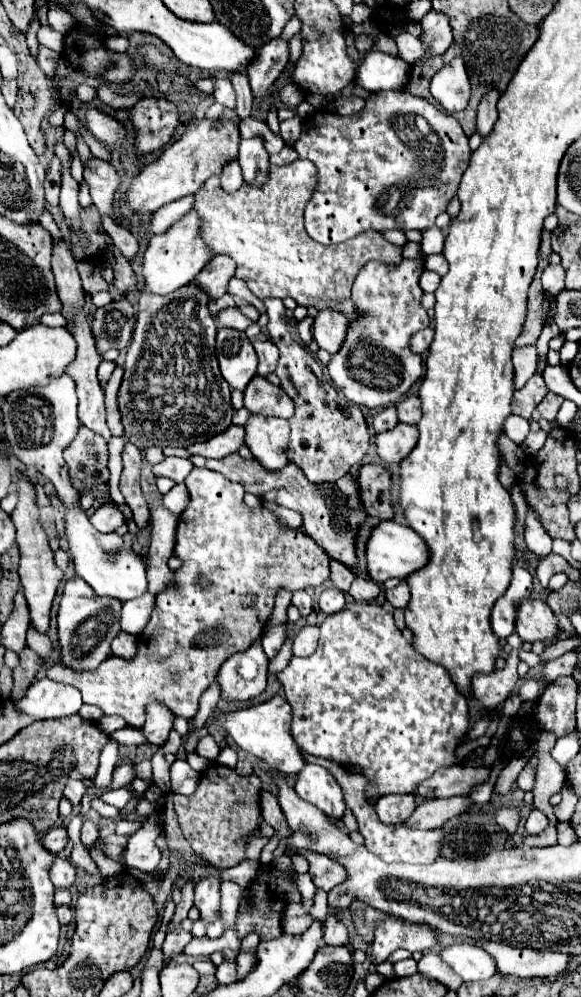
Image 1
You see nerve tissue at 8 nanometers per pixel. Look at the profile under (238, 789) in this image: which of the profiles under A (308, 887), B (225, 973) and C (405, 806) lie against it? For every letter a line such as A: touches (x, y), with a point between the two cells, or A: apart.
A: apart
B: apart
C: apart

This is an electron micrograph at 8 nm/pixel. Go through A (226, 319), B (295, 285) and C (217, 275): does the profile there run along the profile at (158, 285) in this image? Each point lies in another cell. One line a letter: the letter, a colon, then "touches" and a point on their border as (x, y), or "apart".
A: apart
B: touches (200, 232)
C: touches (204, 266)

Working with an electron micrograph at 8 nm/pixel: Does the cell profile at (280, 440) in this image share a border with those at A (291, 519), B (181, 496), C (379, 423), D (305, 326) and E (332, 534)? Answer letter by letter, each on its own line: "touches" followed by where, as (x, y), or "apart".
A: apart
B: apart
C: apart
D: apart
E: touches (268, 468)

